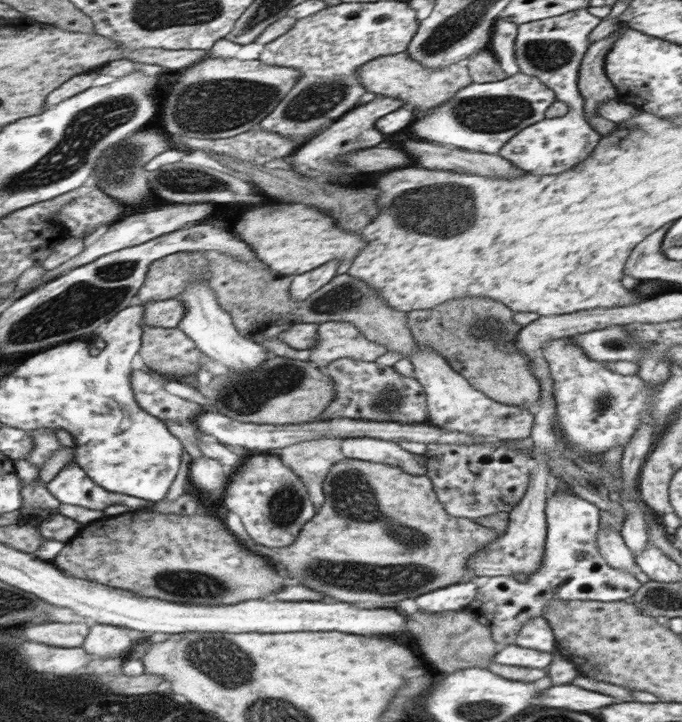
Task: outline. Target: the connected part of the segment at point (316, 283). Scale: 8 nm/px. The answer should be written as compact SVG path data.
M334 259L334 262L326 262L324 266L318 266L318 270L310 270L306 274L294 276L292 284L289 285L290 296L296 301L306 300L337 275L338 266L340 259Z

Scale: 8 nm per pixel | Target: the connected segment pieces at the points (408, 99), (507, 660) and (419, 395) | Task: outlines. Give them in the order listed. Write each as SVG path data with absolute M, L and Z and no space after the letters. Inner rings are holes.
M408 52L372 59L360 67L358 76L366 90L403 100L418 118L421 118L427 110L446 103L450 98L453 98L454 94L458 93L458 90L473 82L467 64L457 63L440 68L440 70L432 70L432 68L426 68L420 62L416 62L414 58L410 58Z
M518 645L500 647L494 662L510 666L523 666L527 669L548 668L553 661L553 654L545 651L533 650Z
M352 358L334 361L327 369L330 379L336 385L336 399L330 403L322 418L316 418L314 421L344 417L404 424L429 422L425 390L414 378L415 376L404 376L396 372L392 366L380 368L376 361L364 362L364 360L352 360Z

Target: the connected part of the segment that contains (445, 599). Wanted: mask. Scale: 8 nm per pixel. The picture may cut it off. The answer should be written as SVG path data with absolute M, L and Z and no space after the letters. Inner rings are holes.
M470 580L422 594L415 598L418 611L464 611L477 596L478 583L479 580Z

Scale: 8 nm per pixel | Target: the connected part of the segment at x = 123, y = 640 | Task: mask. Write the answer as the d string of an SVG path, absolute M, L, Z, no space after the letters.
M97 623L92 627L83 648L96 657L120 658L134 644L132 631L128 626L103 625Z

